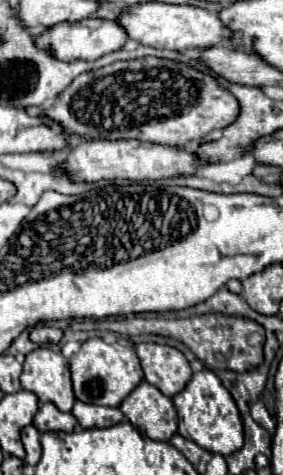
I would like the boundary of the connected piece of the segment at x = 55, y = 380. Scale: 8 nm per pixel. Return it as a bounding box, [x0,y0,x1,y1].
[20,348,76,412]

